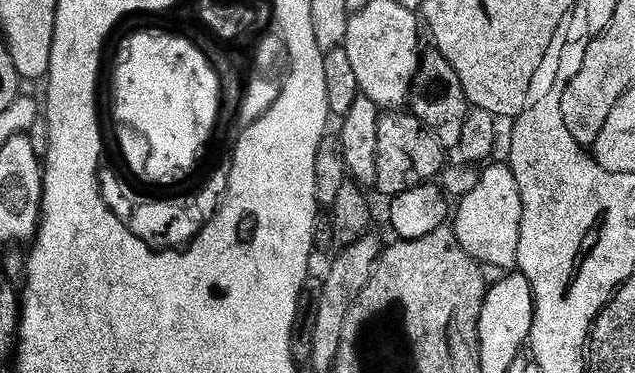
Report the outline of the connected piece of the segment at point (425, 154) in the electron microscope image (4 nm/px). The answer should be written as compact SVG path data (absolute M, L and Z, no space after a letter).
M385 111L382 112L379 119L379 171L377 172L376 192L379 191L385 196L385 199L392 199L403 195L405 191L411 191L412 188L432 182L440 178L442 169L446 168L447 160L446 150L442 149L441 144L436 141L432 133L426 129L418 117L413 116L409 111Z

